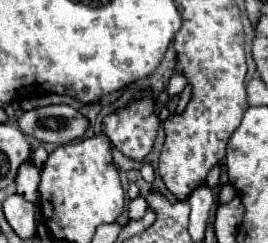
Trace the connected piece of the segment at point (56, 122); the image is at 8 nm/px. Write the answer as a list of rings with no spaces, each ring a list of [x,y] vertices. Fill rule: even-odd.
[[[49,105],[23,113],[19,127],[45,143],[65,145],[83,137],[89,129],[89,121],[69,105]]]

